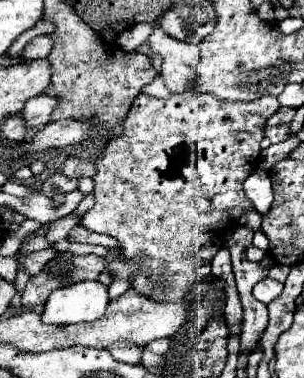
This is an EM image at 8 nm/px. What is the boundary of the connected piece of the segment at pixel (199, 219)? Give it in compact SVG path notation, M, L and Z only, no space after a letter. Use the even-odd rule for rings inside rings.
M141 93L123 123L123 135L103 147L97 175L93 177L95 205L81 219L85 229L119 241L123 257L109 263L113 277L129 279L135 291L157 297L157 301L177 301L185 293L191 293L199 279L199 265L187 257L193 255L195 244L205 245L208 233L237 225L233 221L239 221L245 211L253 209L243 191L243 181L257 169L267 119L281 109L281 103L273 95L243 103L199 93L191 95L189 101L201 101L201 129L205 129L201 137L209 145L205 149L209 157L201 157L201 163L175 163L169 159L165 151L175 153L179 149L171 143L165 145L165 137L173 137L173 141L181 139L183 143L185 133L165 133L165 129L171 129L169 123L173 121L181 125L187 109L165 109L165 99Z

